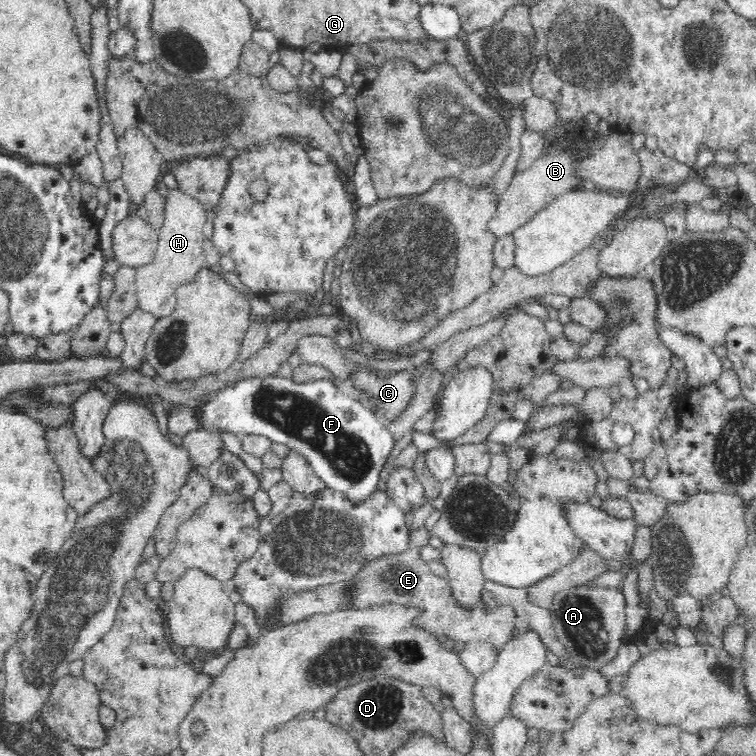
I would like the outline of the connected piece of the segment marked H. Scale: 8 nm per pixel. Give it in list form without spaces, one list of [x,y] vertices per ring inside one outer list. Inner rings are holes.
[[[168,189],[164,197],[164,220],[157,229],[157,249],[152,262],[135,268],[135,287],[137,306],[151,312],[155,317],[164,316],[172,312],[177,302],[177,288],[184,283],[194,281],[200,267],[205,265],[205,255],[202,250],[204,244],[204,224],[206,224],[208,210],[193,196],[182,192],[180,189]]]

